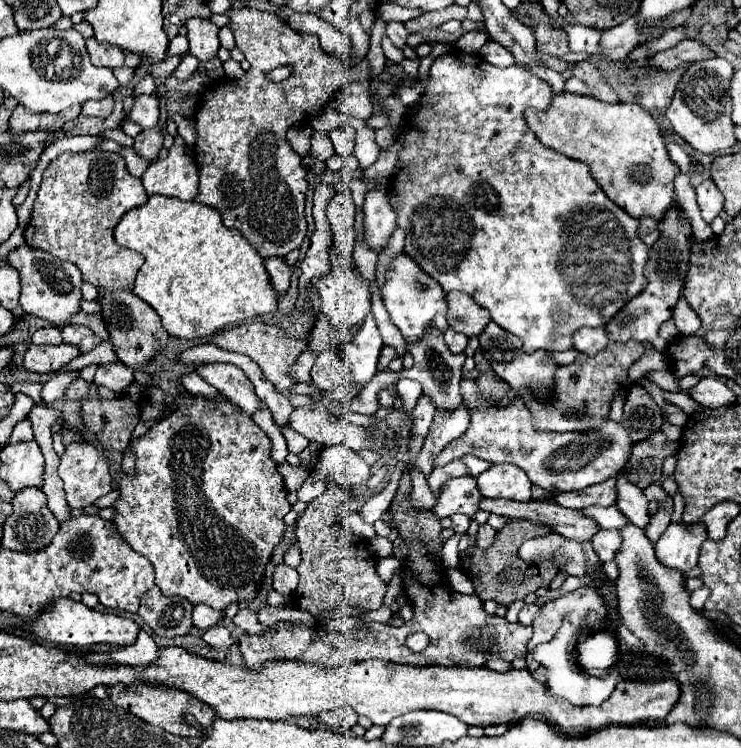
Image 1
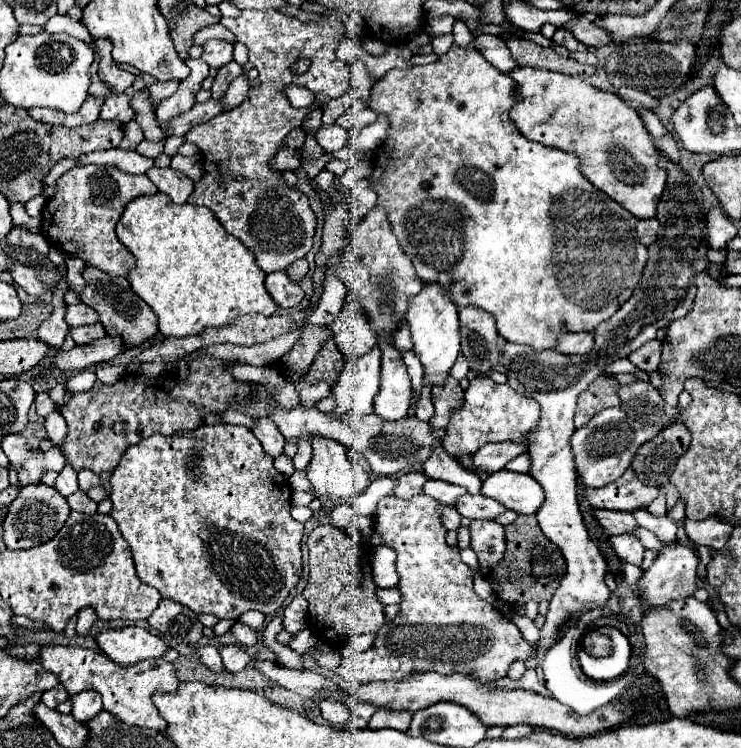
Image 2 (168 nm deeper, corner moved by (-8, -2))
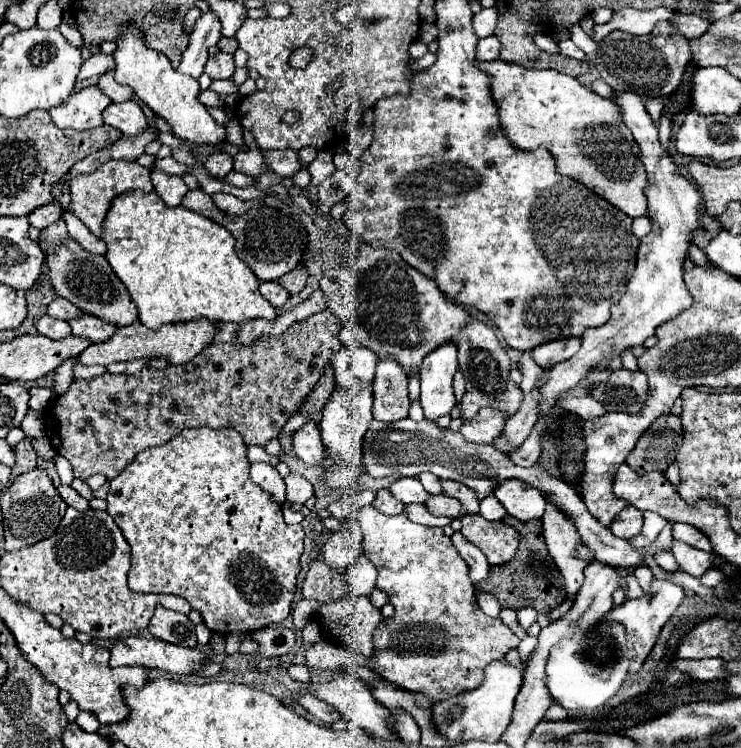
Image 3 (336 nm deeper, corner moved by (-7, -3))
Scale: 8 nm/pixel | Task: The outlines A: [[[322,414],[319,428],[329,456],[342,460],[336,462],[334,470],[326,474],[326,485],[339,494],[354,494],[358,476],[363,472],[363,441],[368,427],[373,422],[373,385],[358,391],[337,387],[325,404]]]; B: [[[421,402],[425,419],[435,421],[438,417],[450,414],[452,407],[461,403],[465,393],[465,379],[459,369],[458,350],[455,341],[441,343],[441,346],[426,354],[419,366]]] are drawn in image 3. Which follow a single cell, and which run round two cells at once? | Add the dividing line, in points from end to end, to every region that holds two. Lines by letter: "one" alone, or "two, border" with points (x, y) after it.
A: one
B: two, border (459, 369), (452, 376), (452, 389), (457, 402)

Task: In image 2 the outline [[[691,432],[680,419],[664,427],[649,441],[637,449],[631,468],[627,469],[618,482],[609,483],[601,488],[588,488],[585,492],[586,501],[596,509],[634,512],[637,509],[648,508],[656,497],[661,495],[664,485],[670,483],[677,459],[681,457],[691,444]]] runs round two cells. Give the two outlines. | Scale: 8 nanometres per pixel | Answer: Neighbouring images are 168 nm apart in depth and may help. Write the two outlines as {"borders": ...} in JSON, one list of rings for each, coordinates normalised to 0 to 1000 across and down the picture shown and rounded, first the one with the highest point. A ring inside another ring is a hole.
{"borders":[[[[918,560],[896,571],[876,590],[860,600],[852,626],[869,648],[888,651],[904,646],[914,614],[919,611],[933,594],[933,578]]],[[[849,626],[835,638],[834,644],[822,646],[811,652],[794,652],[791,670],[804,680],[856,684],[874,679],[893,654],[869,648],[860,639],[854,626]]]]}

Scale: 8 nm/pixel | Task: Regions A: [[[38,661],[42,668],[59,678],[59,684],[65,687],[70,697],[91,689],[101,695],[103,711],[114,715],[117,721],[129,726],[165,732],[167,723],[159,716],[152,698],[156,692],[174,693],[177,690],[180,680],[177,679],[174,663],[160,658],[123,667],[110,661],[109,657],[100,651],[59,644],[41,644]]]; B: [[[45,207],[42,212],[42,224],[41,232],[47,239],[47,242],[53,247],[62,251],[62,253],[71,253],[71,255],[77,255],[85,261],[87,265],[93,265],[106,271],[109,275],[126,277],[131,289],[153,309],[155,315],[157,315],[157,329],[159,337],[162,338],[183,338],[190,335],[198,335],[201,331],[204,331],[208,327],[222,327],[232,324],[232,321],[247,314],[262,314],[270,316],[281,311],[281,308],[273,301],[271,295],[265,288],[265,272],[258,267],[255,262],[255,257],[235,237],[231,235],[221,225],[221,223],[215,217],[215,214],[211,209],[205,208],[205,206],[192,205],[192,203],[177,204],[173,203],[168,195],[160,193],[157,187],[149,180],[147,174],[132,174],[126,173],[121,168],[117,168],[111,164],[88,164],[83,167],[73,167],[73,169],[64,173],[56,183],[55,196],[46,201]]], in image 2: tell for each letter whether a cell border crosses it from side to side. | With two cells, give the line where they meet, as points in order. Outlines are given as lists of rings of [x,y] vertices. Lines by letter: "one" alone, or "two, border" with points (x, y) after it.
A: one
B: two, border (158, 192), (133, 198), (116, 221), (115, 234), (134, 259), (134, 264), (126, 276)

